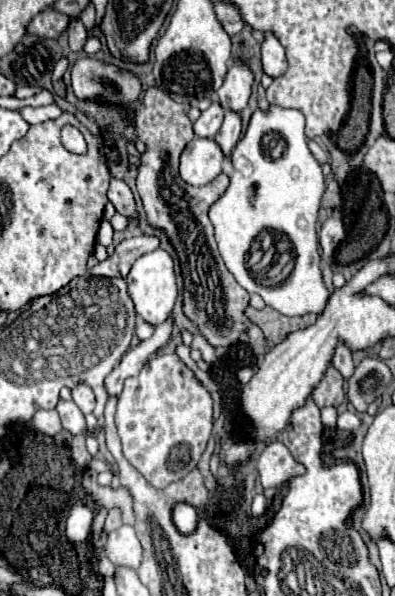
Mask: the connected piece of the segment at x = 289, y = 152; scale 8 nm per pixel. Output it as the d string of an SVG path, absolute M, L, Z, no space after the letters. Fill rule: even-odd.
M270 106L268 110L256 110L250 118L248 130L242 136L242 140L236 144L236 148L230 154L234 172L230 176L230 186L228 190L210 206L210 220L214 224L214 236L218 242L218 250L220 256L226 264L226 268L230 270L230 274L234 276L234 280L250 294L258 294L262 296L262 300L266 302L266 306L278 310L284 316L302 316L302 314L320 314L326 306L326 300L330 296L328 288L322 282L322 272L320 272L320 252L318 252L318 234L316 234L316 222L318 222L318 212L320 212L320 200L322 194L326 190L326 182L324 182L324 174L322 174L322 166L318 164L318 160L314 158L314 154L308 148L308 138L304 134L304 116L298 110L292 108L278 108L278 106ZM266 132L284 132L284 140L286 140L286 150L278 160L270 160L262 154L262 146L260 140ZM264 228L274 228L280 232L286 232L286 236L292 242L294 254L296 254L296 266L292 270L292 274L278 284L276 288L266 288L254 282L254 278L250 276L250 270L246 268L246 256L250 250L250 244L254 242L254 238L260 234L260 230Z

